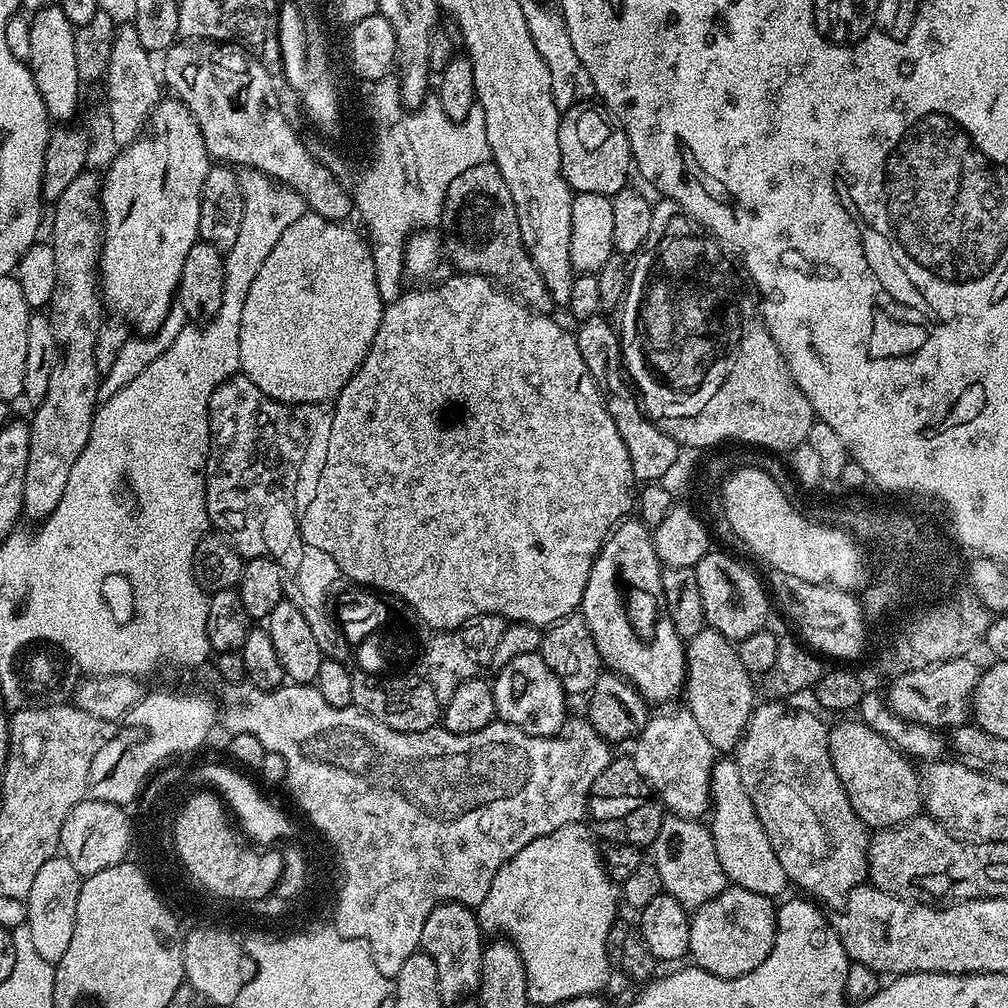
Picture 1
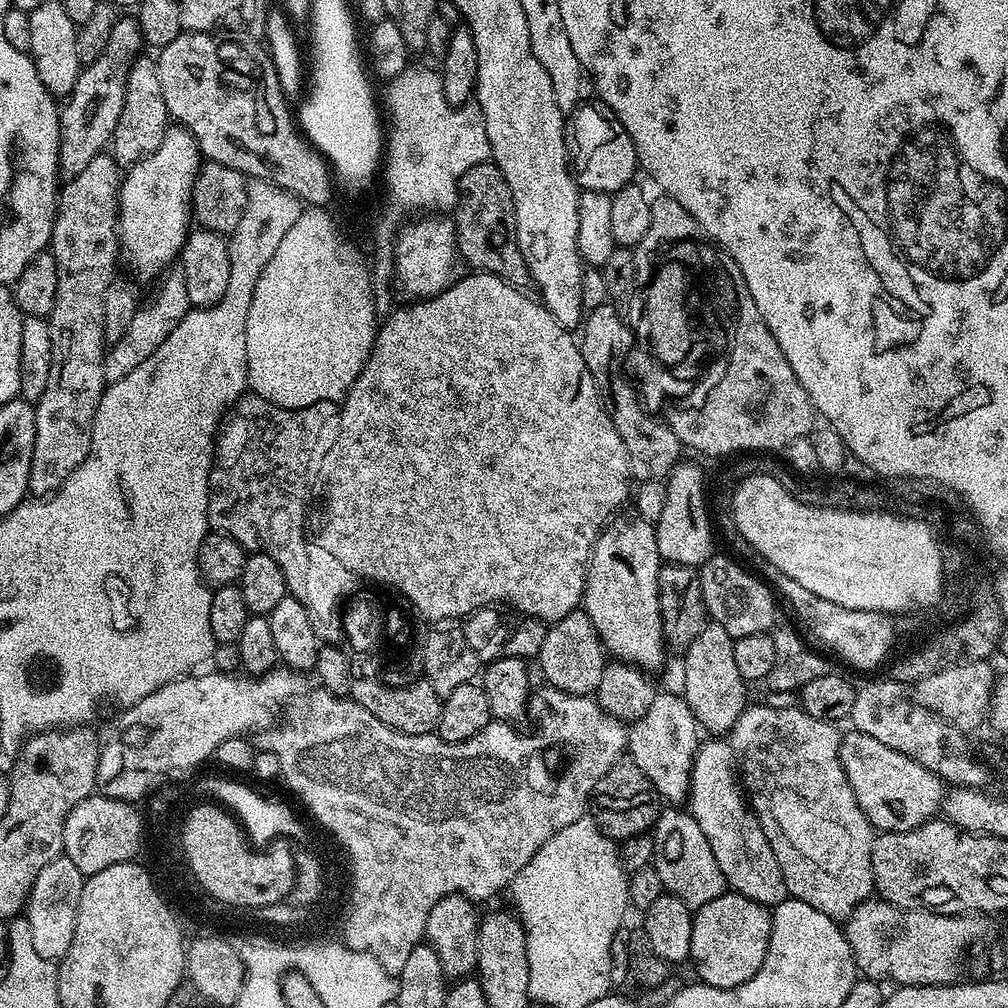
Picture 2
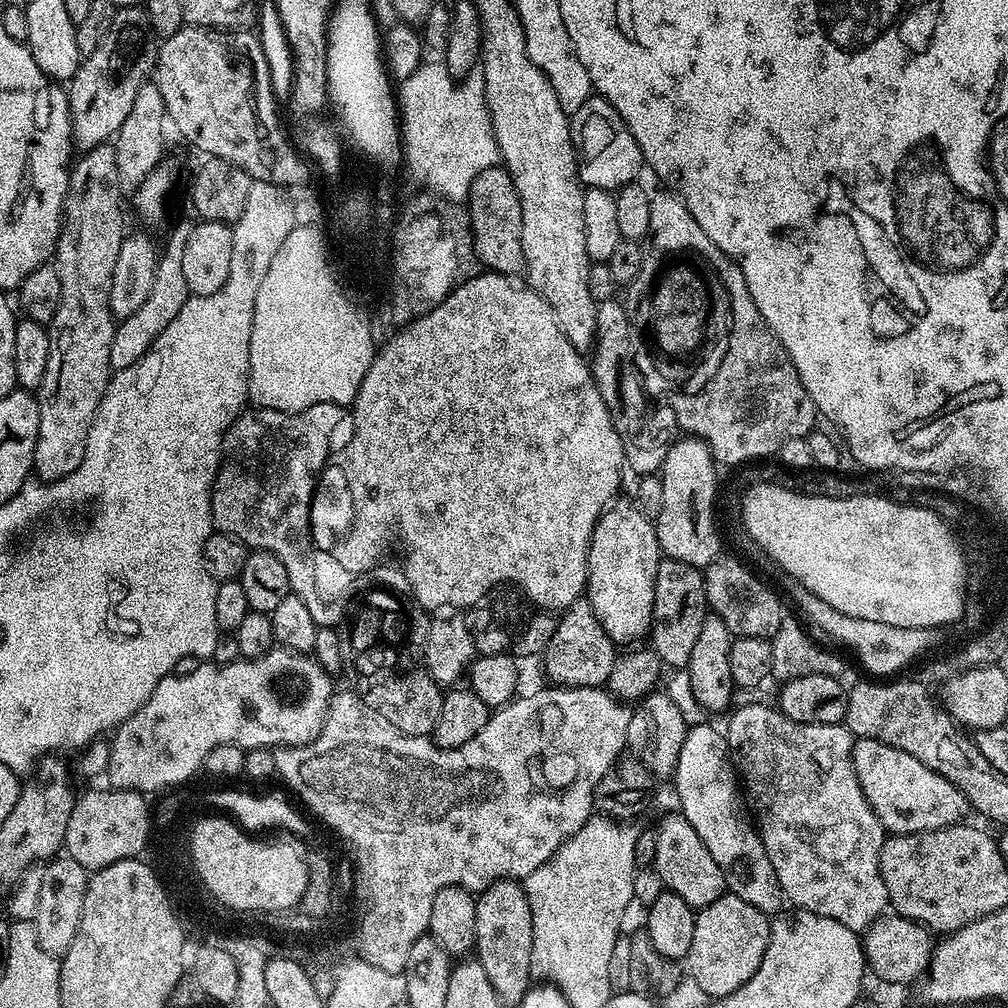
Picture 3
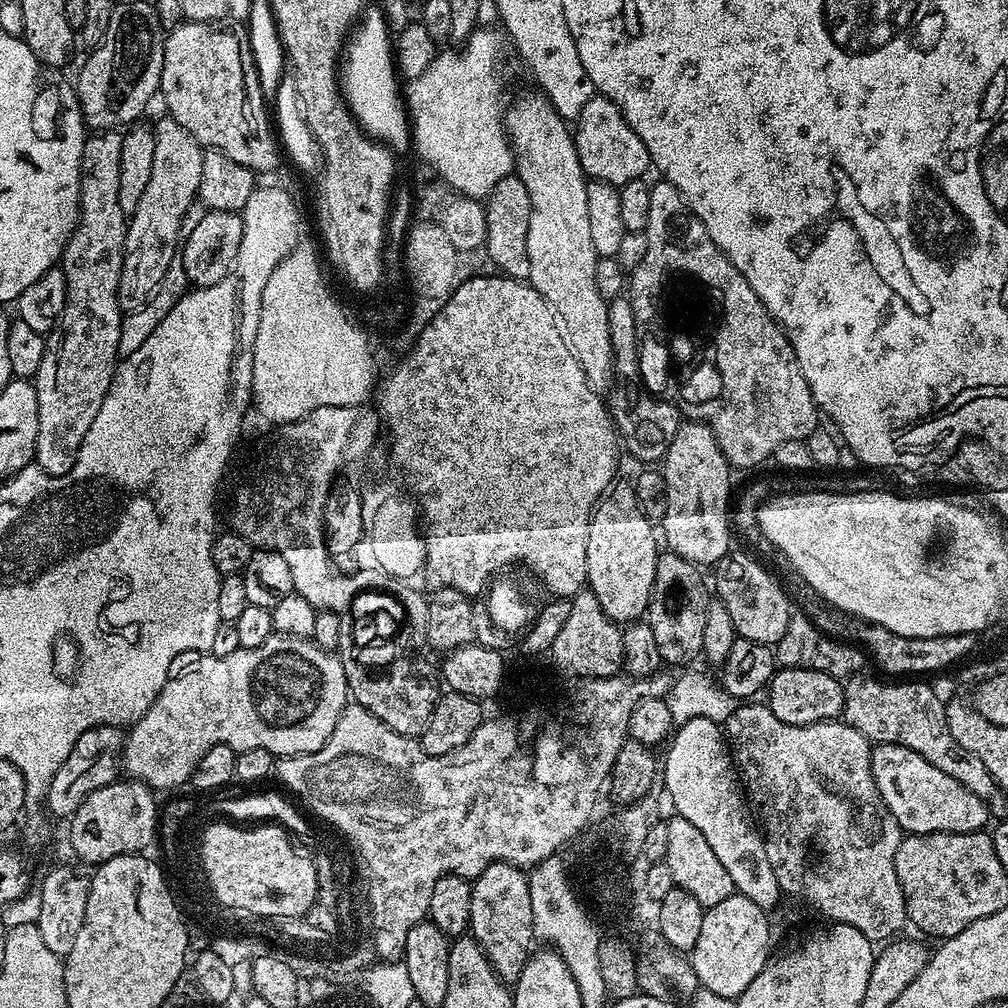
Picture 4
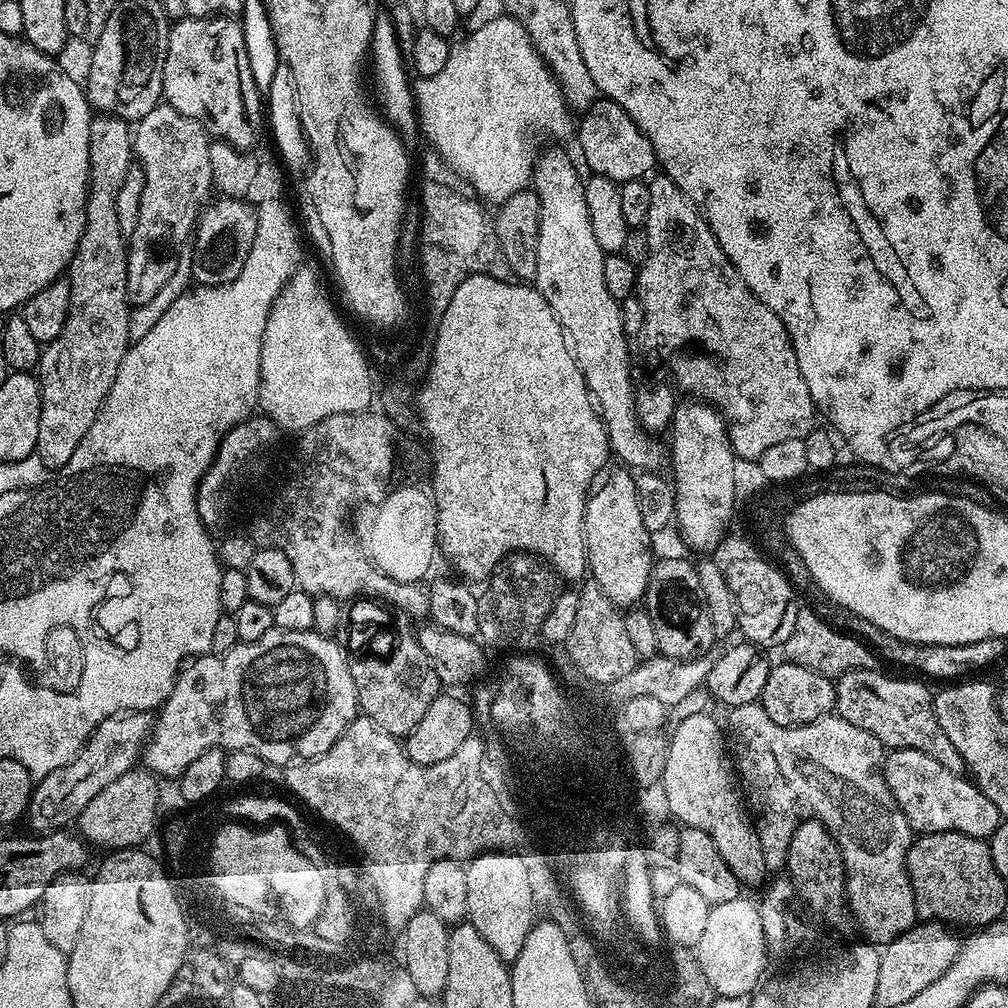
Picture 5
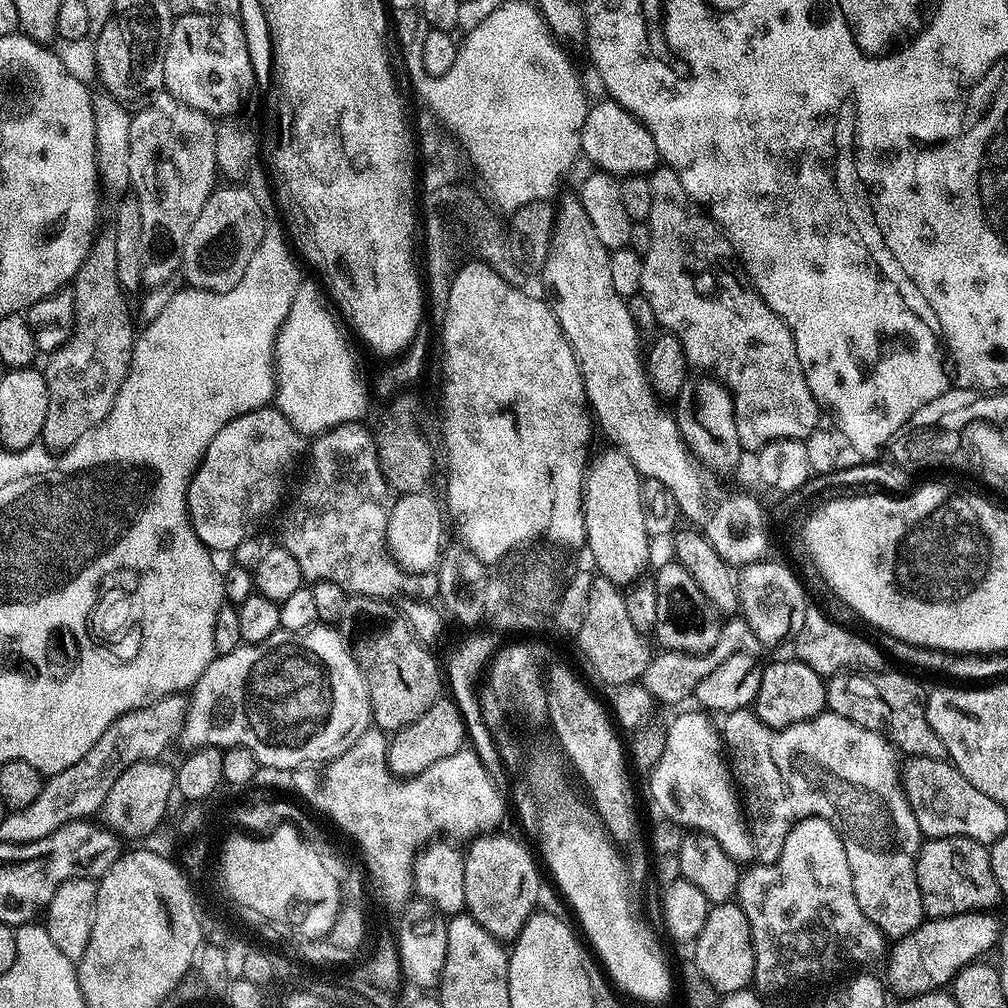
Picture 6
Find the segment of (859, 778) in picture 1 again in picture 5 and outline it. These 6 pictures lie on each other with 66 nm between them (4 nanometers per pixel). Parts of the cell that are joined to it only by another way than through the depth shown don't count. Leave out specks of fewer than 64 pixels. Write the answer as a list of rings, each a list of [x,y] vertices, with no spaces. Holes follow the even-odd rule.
[[[893,748],[882,761],[882,775],[900,813],[913,833],[957,832],[983,840],[1002,823],[998,806],[986,798],[967,775],[946,770],[922,750]]]

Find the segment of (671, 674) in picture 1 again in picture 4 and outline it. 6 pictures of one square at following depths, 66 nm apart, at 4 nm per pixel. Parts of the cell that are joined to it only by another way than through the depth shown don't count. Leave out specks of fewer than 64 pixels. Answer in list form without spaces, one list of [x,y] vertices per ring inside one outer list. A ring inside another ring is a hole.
[[[616,482],[600,497],[599,504],[592,509],[590,534],[586,542],[586,566],[588,567],[587,587],[596,595],[598,602],[602,602],[602,610],[611,620],[624,626],[629,622],[636,622],[647,613],[648,599],[654,586],[654,570],[658,547],[658,532],[654,529],[653,521],[644,517],[644,512],[636,502],[636,490],[631,483]]]

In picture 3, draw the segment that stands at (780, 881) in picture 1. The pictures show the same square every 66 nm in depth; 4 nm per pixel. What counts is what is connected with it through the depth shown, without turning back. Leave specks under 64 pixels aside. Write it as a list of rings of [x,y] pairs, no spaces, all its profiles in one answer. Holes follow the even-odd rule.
[[[693,723],[688,729],[686,738],[682,742],[682,750],[678,754],[675,780],[676,796],[680,799],[679,811],[690,822],[690,826],[694,826],[698,838],[706,842],[706,850],[710,850],[714,862],[718,862],[722,870],[727,891],[731,895],[742,898],[742,902],[750,902],[754,910],[764,913],[765,916],[775,917],[783,909],[780,907],[785,907],[784,891],[778,882],[778,874],[774,874],[774,866],[766,854],[766,846],[762,842],[757,825],[750,819],[749,809],[742,799],[742,792],[738,787],[738,773],[732,763],[732,753],[728,751],[727,735],[721,729],[719,732],[708,724]]]

